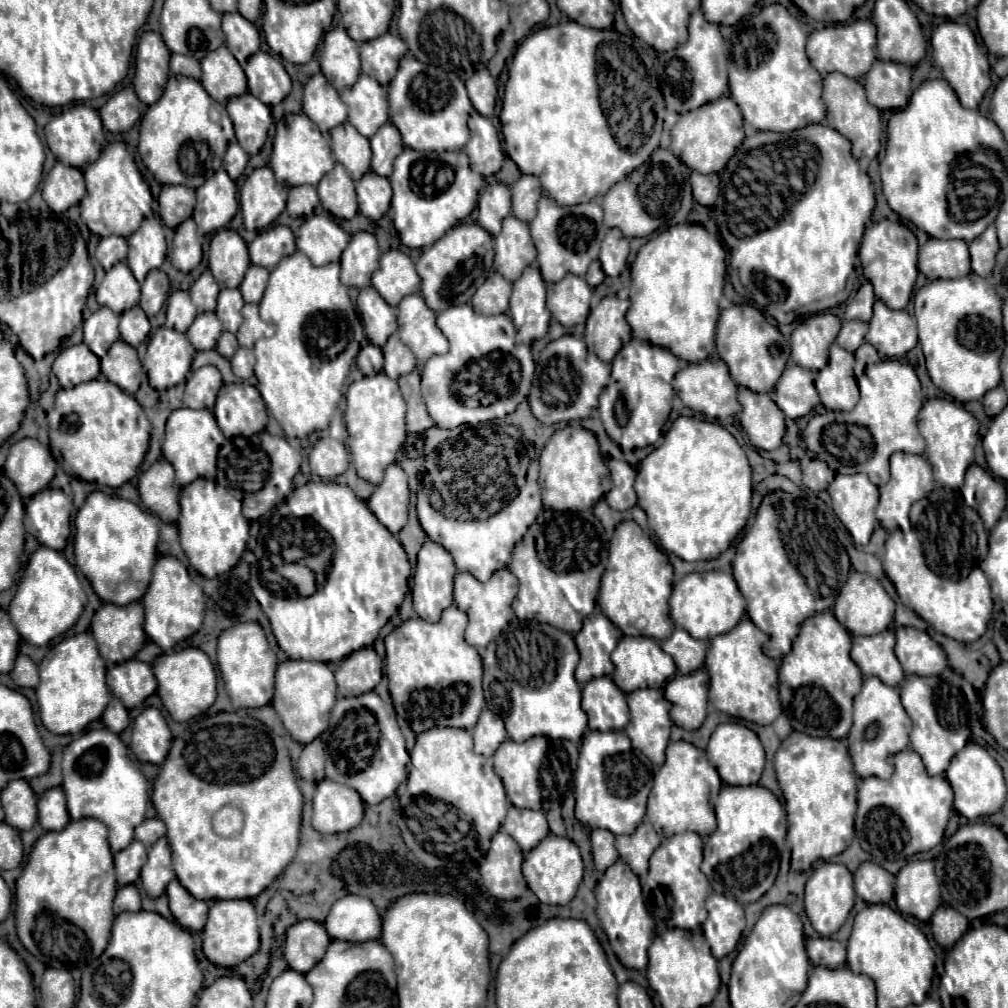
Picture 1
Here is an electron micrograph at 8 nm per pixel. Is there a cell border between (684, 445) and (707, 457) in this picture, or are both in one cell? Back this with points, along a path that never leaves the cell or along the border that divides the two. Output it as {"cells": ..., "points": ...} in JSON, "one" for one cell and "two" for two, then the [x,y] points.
{"cells":"one","points":[[693,454]]}

